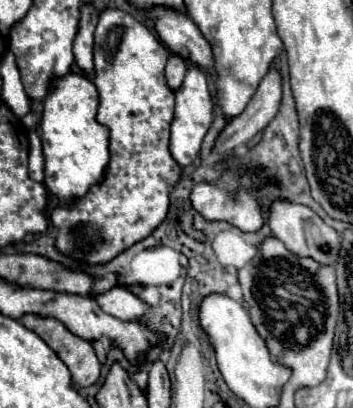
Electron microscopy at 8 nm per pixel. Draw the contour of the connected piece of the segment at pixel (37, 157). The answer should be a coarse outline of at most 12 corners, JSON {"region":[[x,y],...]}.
{"region":[[29,133],[29,175],[43,183],[45,161],[41,141]]}

